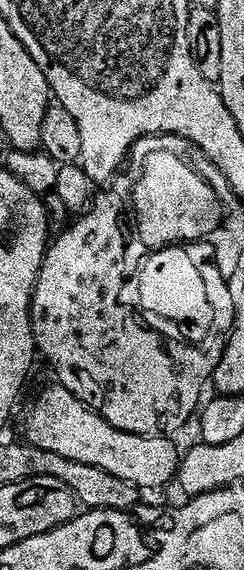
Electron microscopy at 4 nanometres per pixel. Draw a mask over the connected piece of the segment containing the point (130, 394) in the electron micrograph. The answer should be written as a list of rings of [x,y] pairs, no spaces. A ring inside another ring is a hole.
[[[169,135],[165,140],[153,140],[150,137],[142,137],[139,140],[139,148],[135,151],[133,158],[134,164],[130,168],[125,169],[121,176],[122,183],[118,184],[115,191],[101,192],[93,202],[92,208],[89,208],[83,215],[77,216],[76,221],[60,238],[53,240],[50,245],[50,251],[44,254],[44,262],[40,268],[40,274],[36,280],[36,289],[32,292],[32,337],[36,341],[36,348],[41,358],[52,364],[52,369],[56,372],[55,380],[78,398],[83,405],[87,405],[89,409],[99,413],[105,417],[111,425],[116,429],[121,429],[127,433],[142,433],[145,435],[176,435],[176,432],[187,423],[188,420],[197,416],[198,410],[201,408],[202,401],[199,401],[198,392],[203,390],[203,384],[196,383],[196,377],[190,379],[178,379],[178,349],[176,349],[176,357],[172,361],[168,361],[166,349],[160,341],[160,337],[154,337],[152,333],[144,333],[144,329],[136,329],[136,325],[120,325],[120,305],[132,305],[132,309],[124,309],[124,313],[132,313],[132,317],[140,317],[140,313],[144,313],[144,317],[148,317],[148,321],[152,321],[152,325],[160,325],[160,329],[168,329],[168,333],[186,333],[185,322],[178,319],[166,319],[166,315],[158,313],[154,307],[144,305],[144,297],[142,297],[142,273],[146,269],[146,265],[166,252],[180,252],[186,255],[188,263],[194,267],[194,271],[200,277],[200,283],[204,287],[204,293],[214,293],[214,273],[216,273],[216,265],[212,265],[212,261],[216,261],[216,257],[220,257],[220,241],[216,241],[216,249],[212,249],[212,241],[196,241],[196,245],[192,245],[192,241],[188,241],[187,237],[192,237],[192,233],[188,233],[188,229],[192,229],[192,225],[188,225],[188,169],[185,168],[183,160],[179,158],[176,149],[189,149],[192,142],[187,141],[184,137],[174,137]],[[120,221],[131,221],[133,224],[132,233],[128,233],[128,229],[119,229]]]

